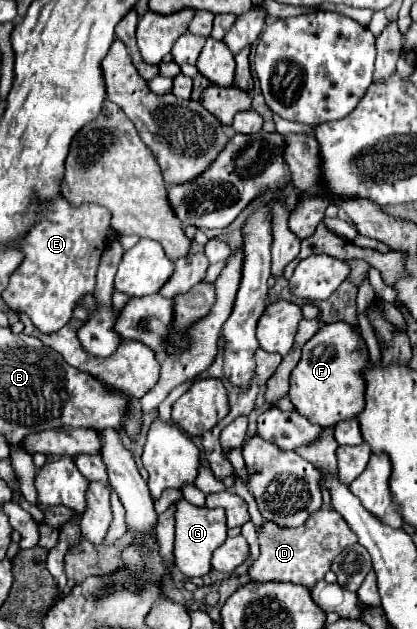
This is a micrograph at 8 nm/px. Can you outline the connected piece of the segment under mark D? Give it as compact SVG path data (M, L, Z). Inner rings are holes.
M312 514L308 522L290 530L274 522L264 522L258 528L260 556L250 566L248 576L252 582L292 582L312 590L314 584L322 580L324 574L330 570L332 560L344 550L344 546L350 546L354 542L358 542L358 538L356 534L352 534L352 530L340 518L340 514L328 514L328 518L324 518L324 528L322 528L322 514ZM310 520L316 528L310 528Z

